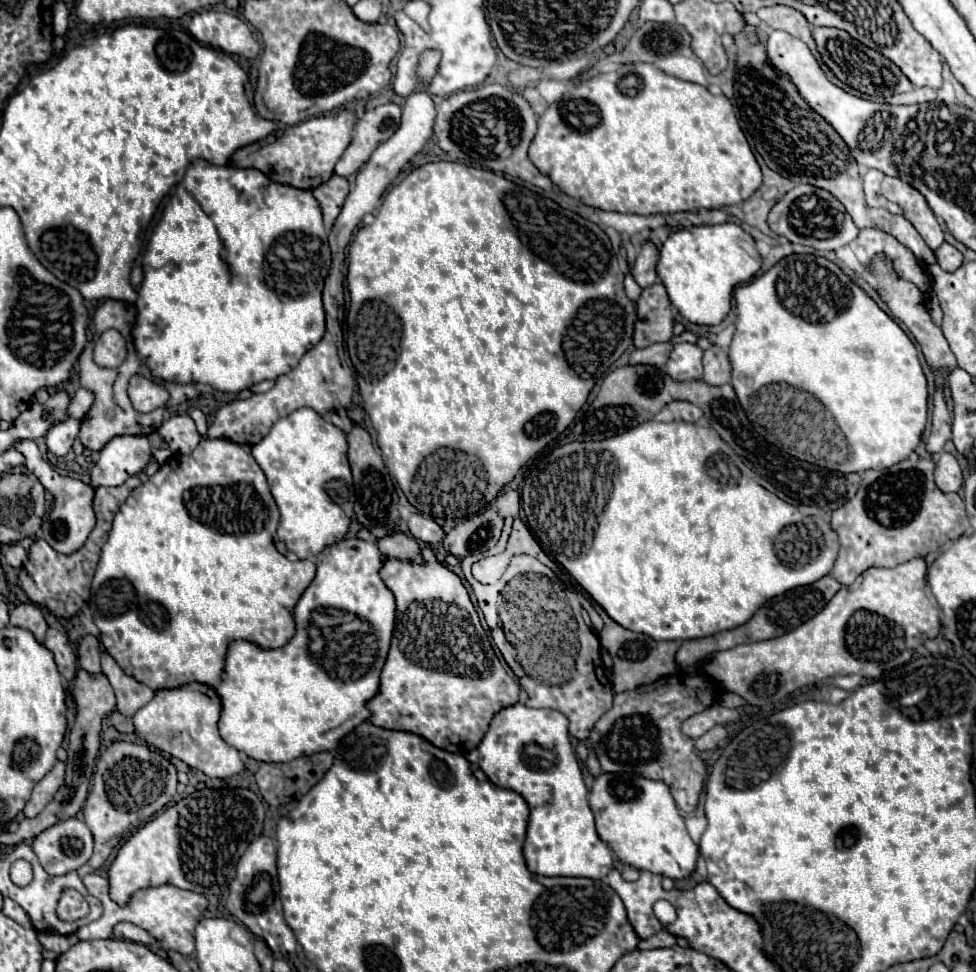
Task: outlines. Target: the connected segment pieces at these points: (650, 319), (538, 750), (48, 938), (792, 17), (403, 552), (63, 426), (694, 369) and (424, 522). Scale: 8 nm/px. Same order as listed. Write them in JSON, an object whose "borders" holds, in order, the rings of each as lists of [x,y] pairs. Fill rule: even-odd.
{"borders":[[[[654,284],[642,292],[636,302],[636,324],[634,324],[634,346],[646,348],[656,342],[668,342],[672,336],[674,316],[666,288]]],[[[514,704],[500,710],[480,742],[478,765],[484,774],[500,788],[518,792],[530,806],[528,832],[524,842],[526,866],[532,874],[540,876],[584,876],[592,880],[602,880],[612,868],[614,860],[610,848],[598,838],[594,828],[594,816],[588,806],[588,790],[582,780],[582,772],[576,760],[576,752],[568,738],[568,718],[556,710],[548,708],[528,708],[524,704]]],[[[42,932],[38,934],[40,938],[40,944],[46,948],[46,950],[52,950],[56,954],[62,954],[66,952],[70,946],[74,946],[78,942],[76,934],[70,934],[70,936],[60,936],[60,934],[54,934],[54,932]]],[[[766,6],[766,8],[760,8],[756,14],[762,22],[772,26],[774,30],[784,30],[790,36],[800,38],[808,46],[816,46],[810,34],[812,26],[804,18],[804,14],[800,14],[798,10],[792,10],[790,6]]],[[[404,532],[388,534],[388,538],[380,538],[380,542],[376,542],[376,544],[378,544],[378,550],[388,558],[422,562],[420,544],[412,536],[406,536]]],[[[62,420],[58,424],[52,426],[52,430],[48,430],[46,434],[46,446],[52,454],[56,456],[64,456],[72,450],[72,444],[78,436],[78,430],[80,430],[80,420]]],[[[676,344],[668,362],[666,374],[676,382],[702,378],[702,350],[696,344]]],[[[412,514],[408,518],[408,530],[416,540],[430,546],[438,544],[444,538],[444,530],[432,518],[426,518],[422,514]]]]}

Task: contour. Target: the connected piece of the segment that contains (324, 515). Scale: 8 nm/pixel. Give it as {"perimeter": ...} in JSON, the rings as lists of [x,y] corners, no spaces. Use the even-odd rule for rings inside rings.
{"perimeter":[[[300,408],[280,418],[252,448],[280,508],[278,538],[298,558],[314,558],[348,532],[356,496],[346,450],[346,434],[312,408]]]}

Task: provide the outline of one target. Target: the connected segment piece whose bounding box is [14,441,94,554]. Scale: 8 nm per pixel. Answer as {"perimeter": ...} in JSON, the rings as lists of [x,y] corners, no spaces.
{"perimeter":[[[27,441],[21,445],[15,446],[18,452],[22,452],[26,456],[26,468],[42,482],[44,488],[48,488],[48,492],[54,496],[54,506],[50,510],[50,514],[46,516],[46,520],[42,522],[42,532],[44,532],[44,540],[58,552],[62,554],[72,554],[78,548],[82,548],[82,544],[86,542],[88,534],[94,528],[94,510],[92,510],[92,500],[94,500],[94,488],[74,480],[70,476],[62,476],[58,474],[38,452],[36,442]]]}

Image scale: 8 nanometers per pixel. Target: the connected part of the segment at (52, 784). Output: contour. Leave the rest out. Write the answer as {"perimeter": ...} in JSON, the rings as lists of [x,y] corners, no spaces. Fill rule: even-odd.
{"perimeter":[[[56,762],[56,766],[40,780],[40,782],[36,782],[36,786],[34,786],[34,792],[32,792],[32,798],[28,800],[28,804],[26,804],[26,808],[24,808],[24,814],[28,816],[28,818],[34,818],[34,816],[38,816],[42,810],[44,810],[44,806],[54,798],[54,794],[56,794],[56,790],[62,786],[62,782],[64,782],[64,762]]]}

